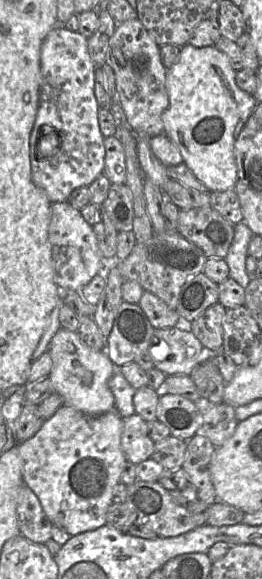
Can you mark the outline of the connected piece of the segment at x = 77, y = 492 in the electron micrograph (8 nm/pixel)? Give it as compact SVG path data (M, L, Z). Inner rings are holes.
M66 404L61 405L40 429L20 444L24 483L39 498L43 511L52 525L65 530L72 536L92 531L107 524L106 515L112 504L115 487L120 482L127 461L121 447L123 419L117 410L90 416Z

